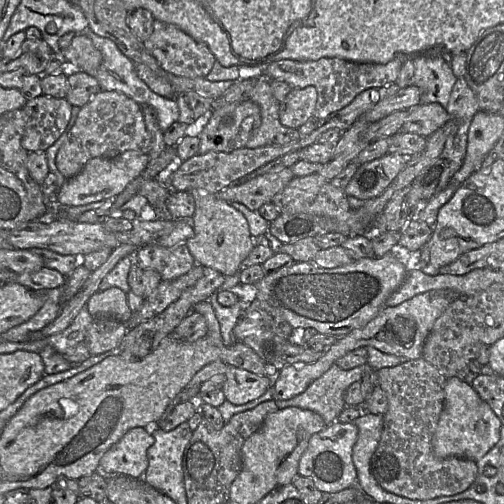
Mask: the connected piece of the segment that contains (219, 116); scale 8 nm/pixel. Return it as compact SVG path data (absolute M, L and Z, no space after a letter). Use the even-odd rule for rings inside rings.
M250 99L225 105L207 115L199 136L198 154L243 148L261 124L261 109Z

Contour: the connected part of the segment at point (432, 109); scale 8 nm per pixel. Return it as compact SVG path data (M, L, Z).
M438 103L419 104L410 109L399 132L415 133L426 138L450 119L449 113Z

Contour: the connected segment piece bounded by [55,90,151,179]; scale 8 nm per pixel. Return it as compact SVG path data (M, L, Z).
M100 91L81 107L65 142L59 148L55 164L66 179L77 175L93 158L113 158L132 150L148 155L151 136L146 129L140 105L118 91Z

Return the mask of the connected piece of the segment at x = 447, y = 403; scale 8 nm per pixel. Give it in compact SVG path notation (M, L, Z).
M446 378L444 393L444 407L431 439L432 451L438 458L458 457L476 462L500 440L502 423L491 407L464 380Z

